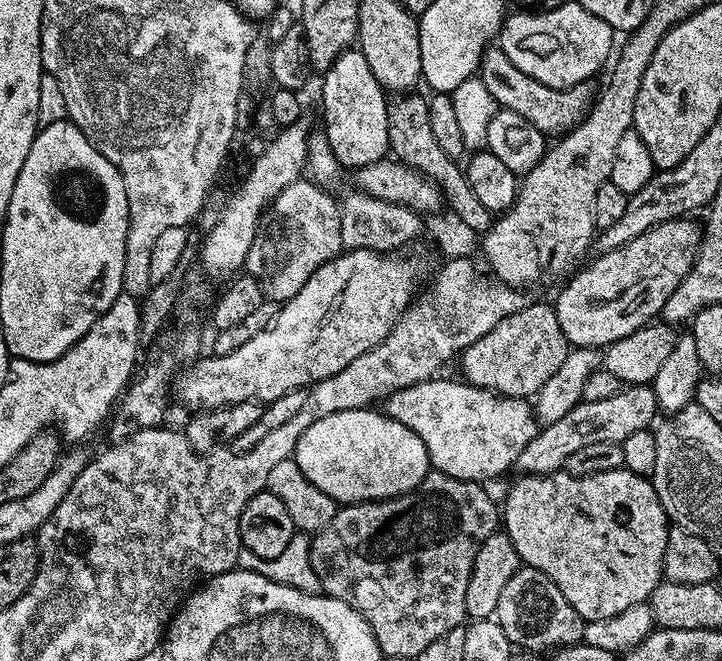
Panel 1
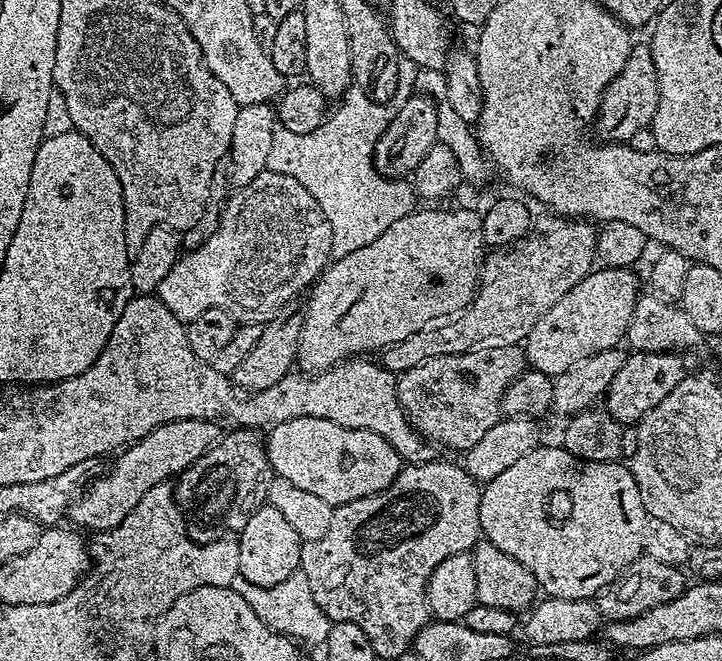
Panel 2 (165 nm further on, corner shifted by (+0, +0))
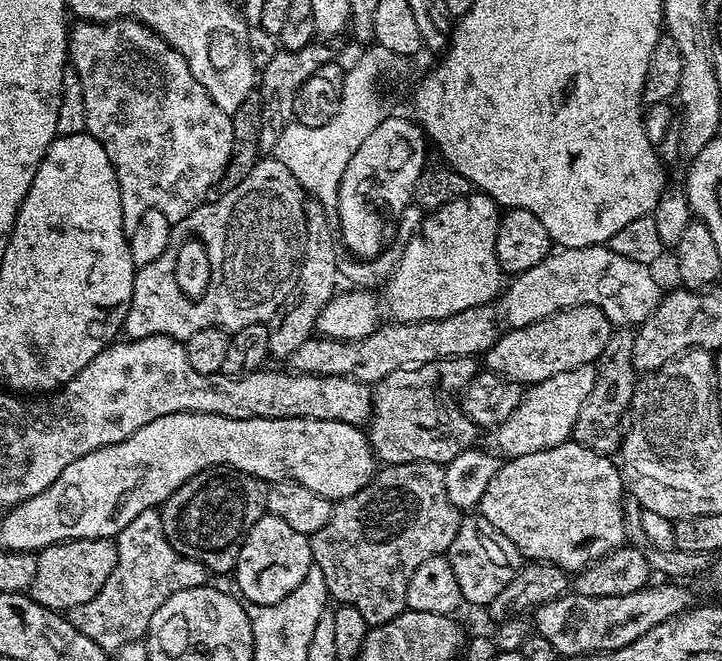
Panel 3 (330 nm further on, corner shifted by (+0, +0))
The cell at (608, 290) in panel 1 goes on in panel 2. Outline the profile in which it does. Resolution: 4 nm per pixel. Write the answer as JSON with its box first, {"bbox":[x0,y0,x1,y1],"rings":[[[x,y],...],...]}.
{"bbox":[526,266,642,378],"rings":[[[600,266],[597,269],[597,272],[589,271],[585,280],[562,294],[552,309],[538,323],[531,325],[526,360],[535,371],[555,378],[586,358],[617,347],[627,337],[636,301],[642,295],[636,272],[631,267]]]}

